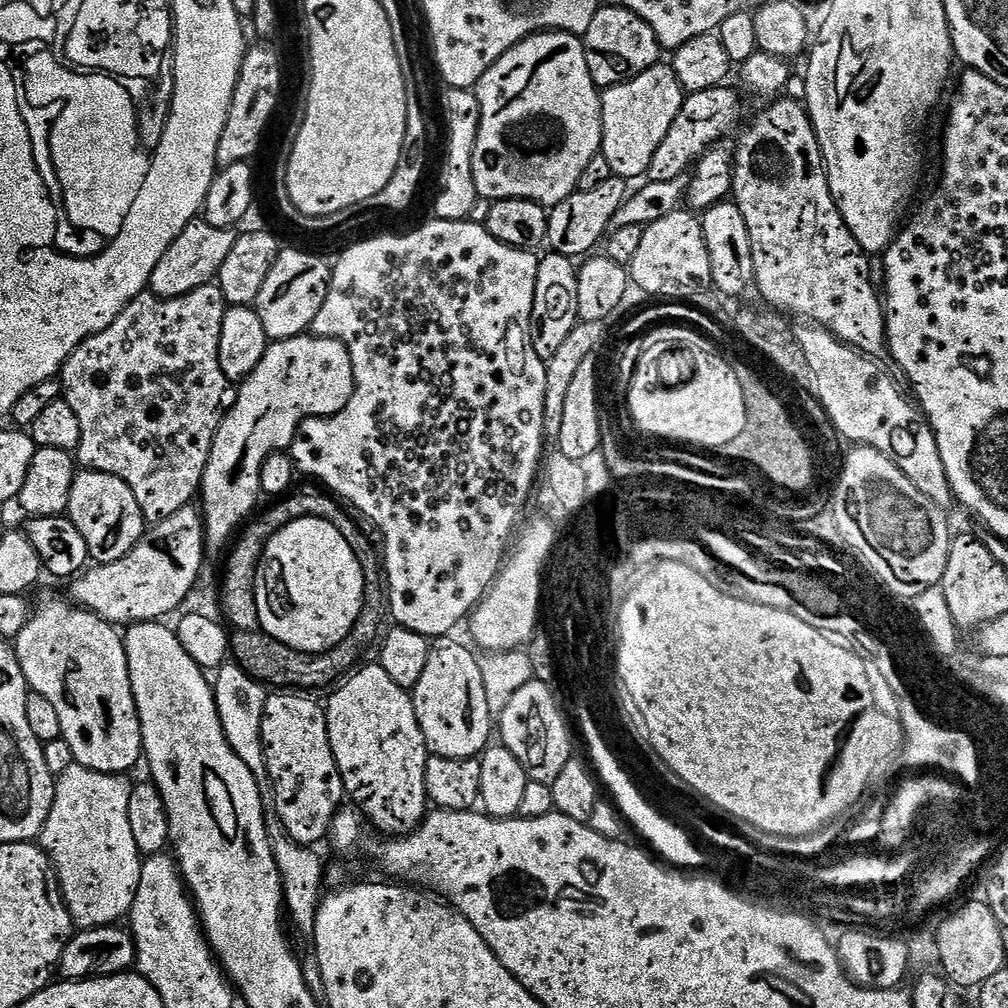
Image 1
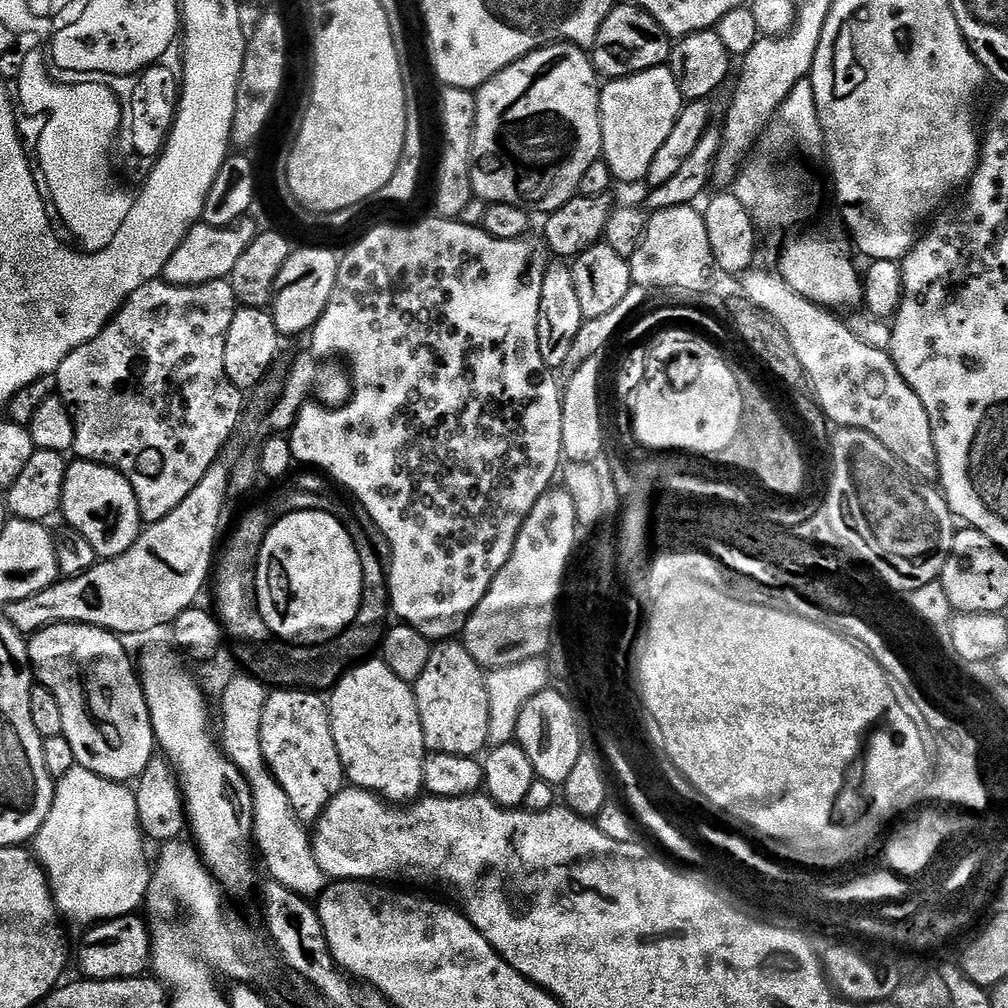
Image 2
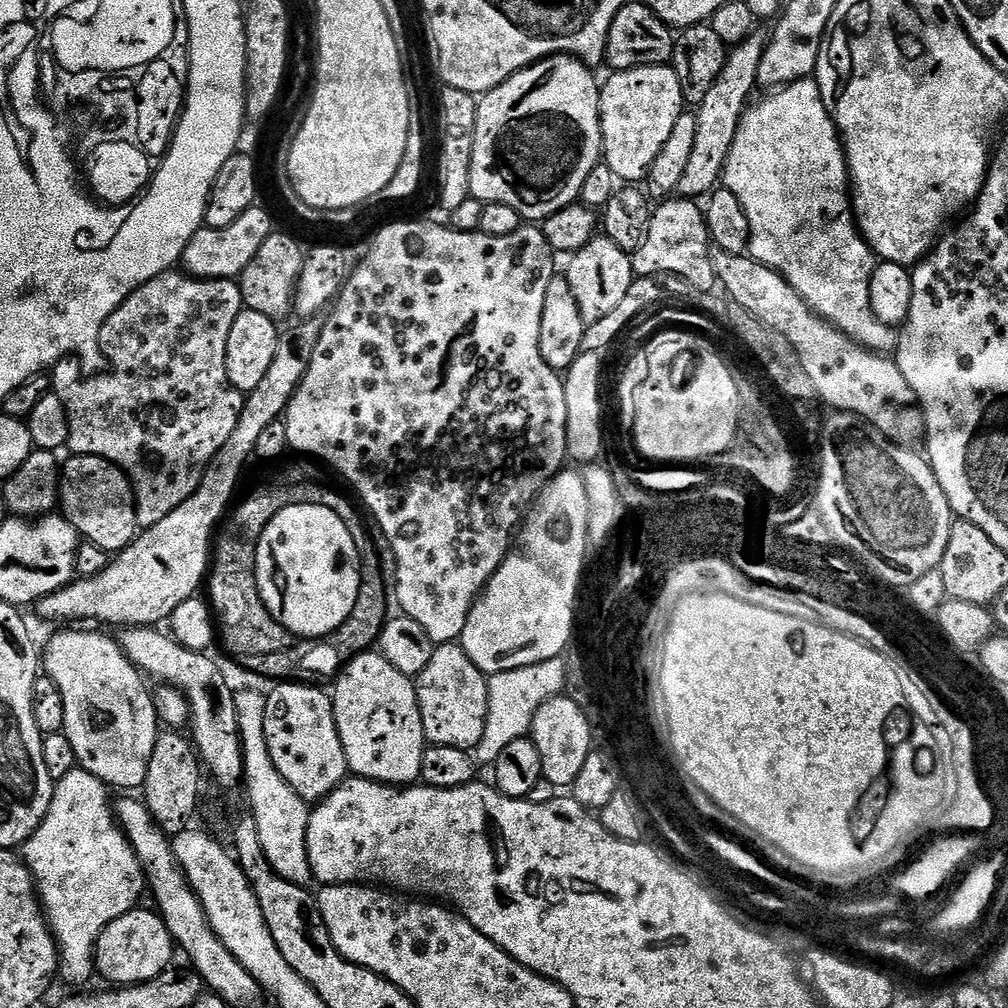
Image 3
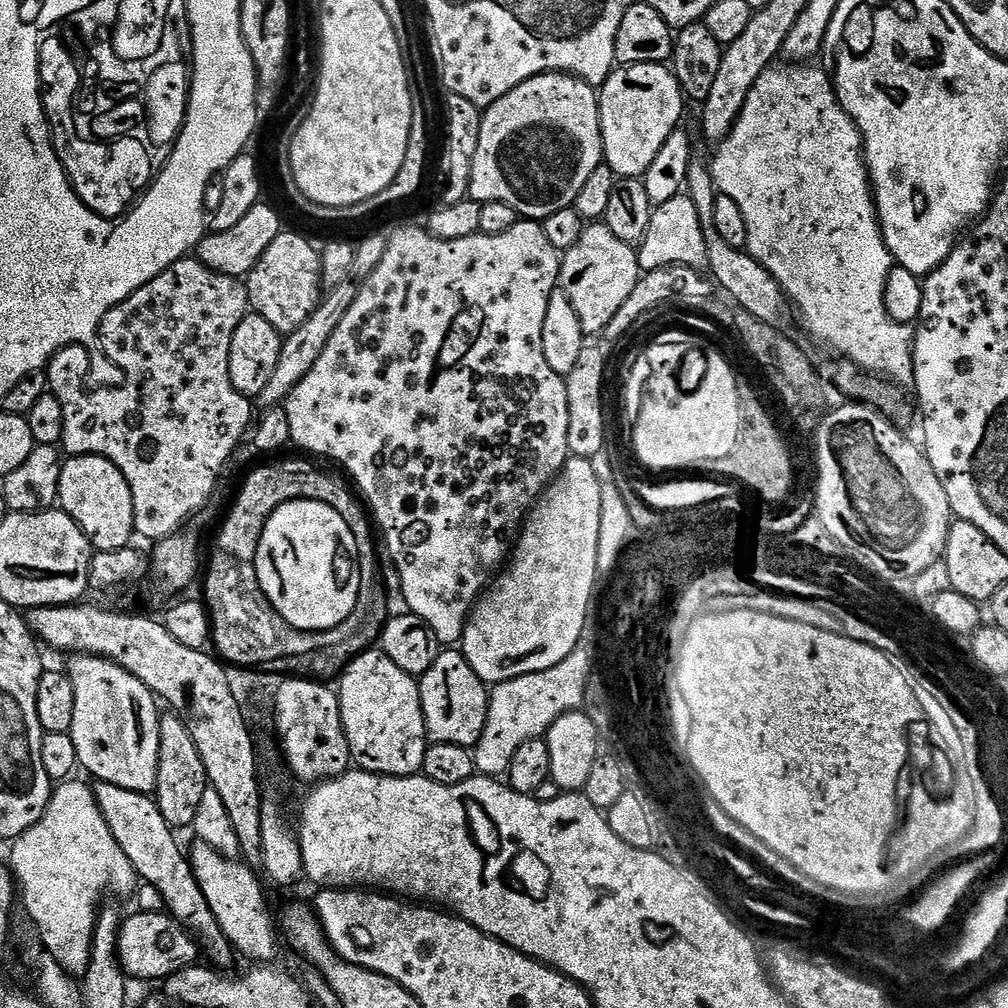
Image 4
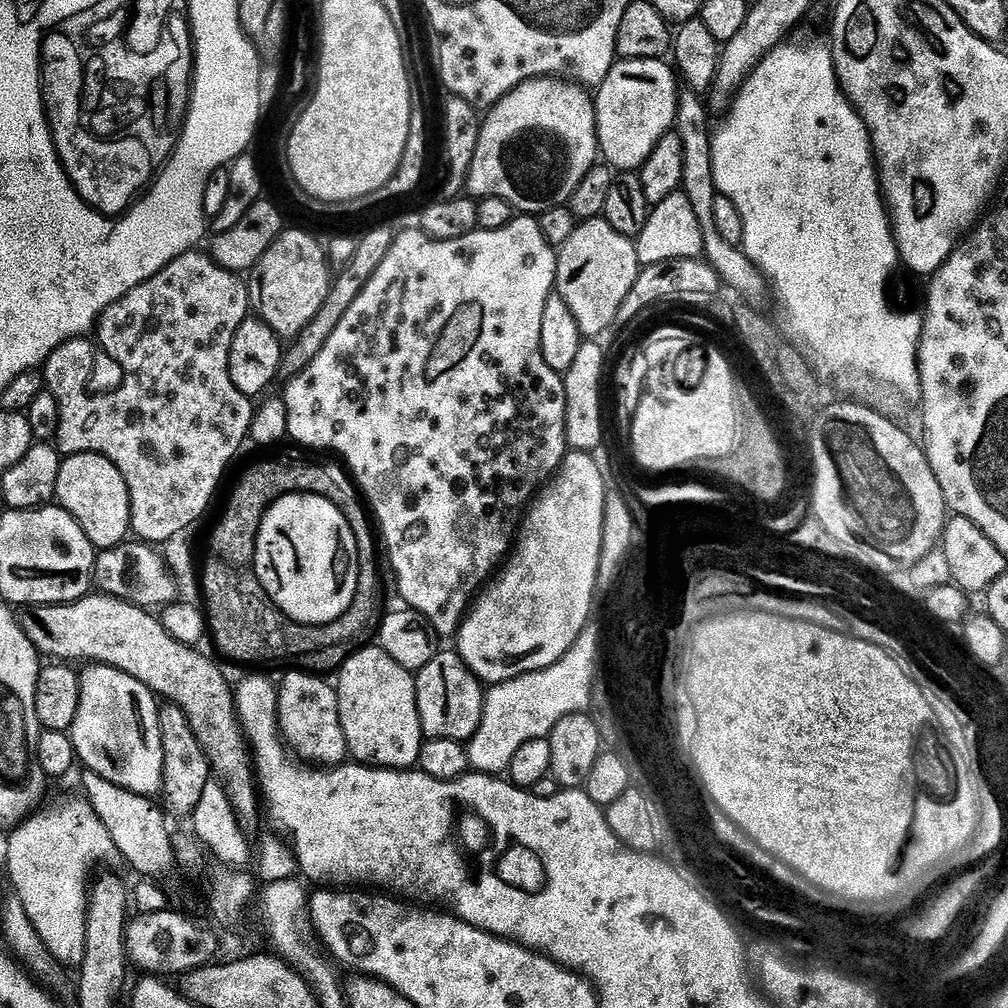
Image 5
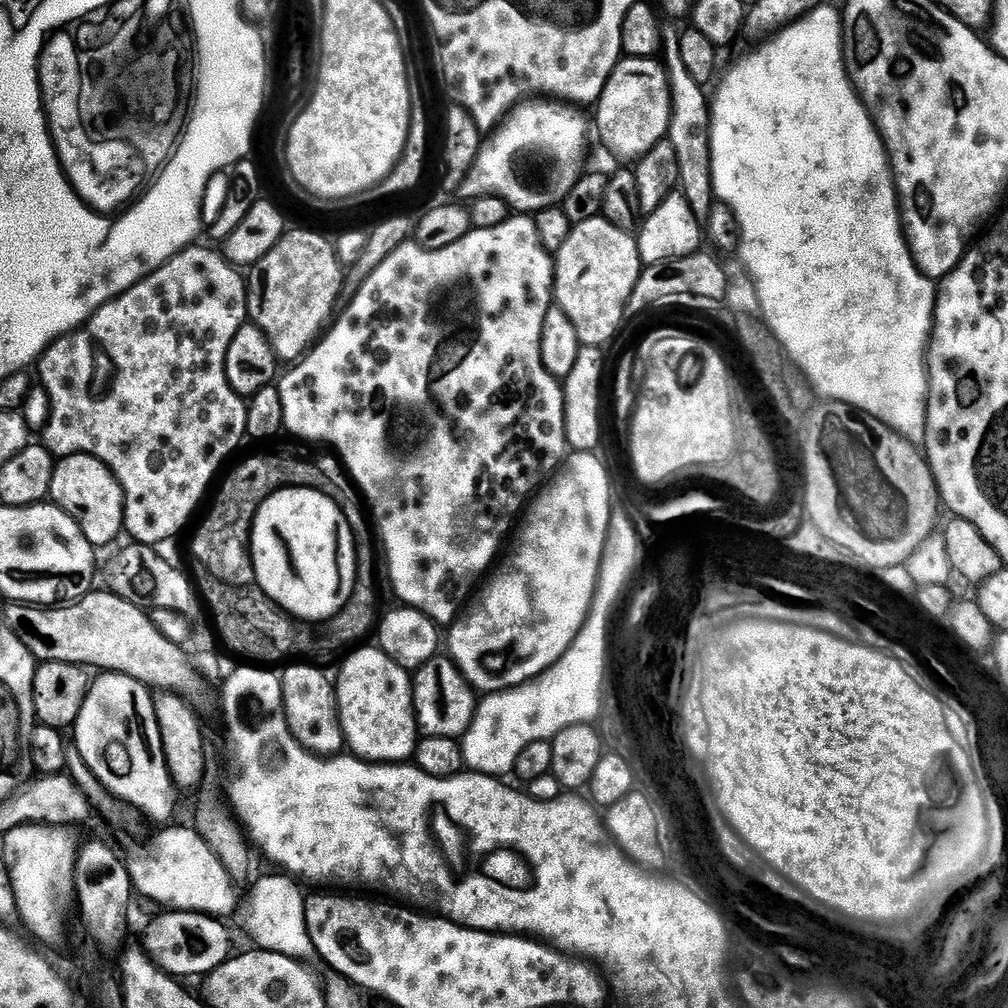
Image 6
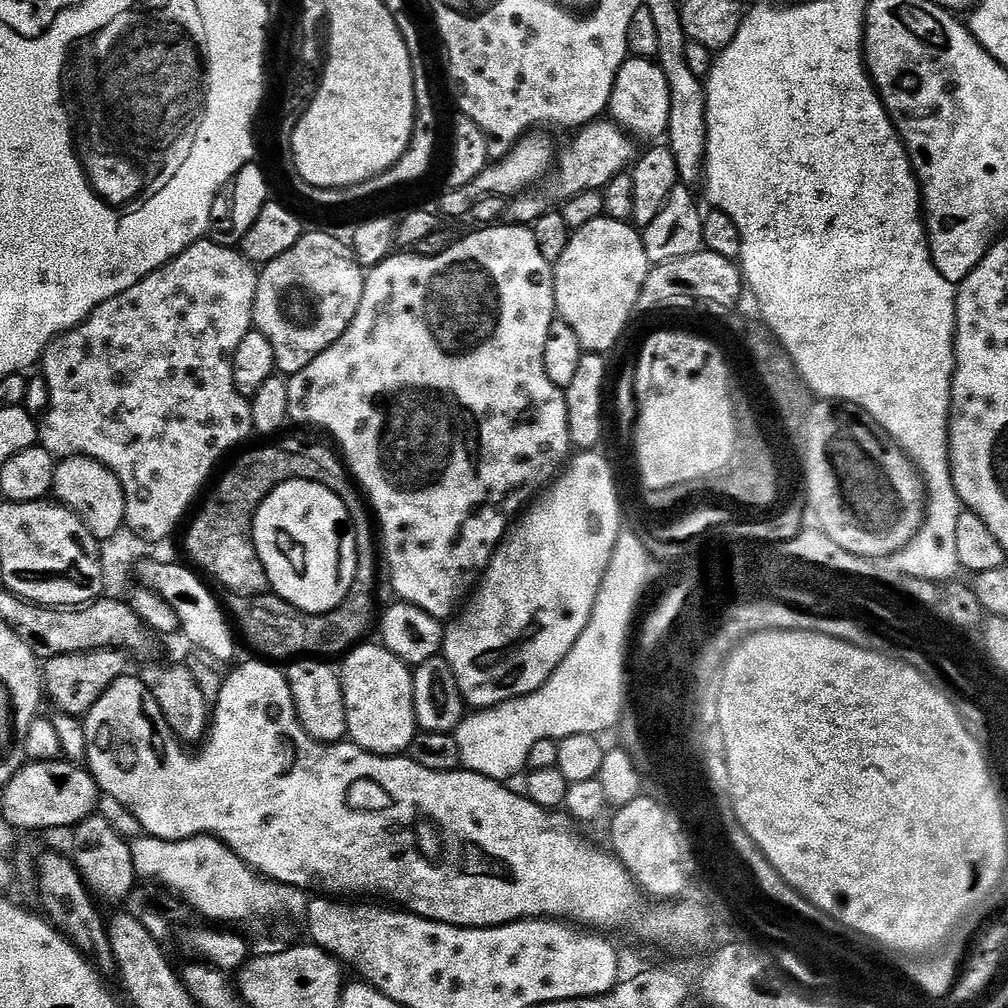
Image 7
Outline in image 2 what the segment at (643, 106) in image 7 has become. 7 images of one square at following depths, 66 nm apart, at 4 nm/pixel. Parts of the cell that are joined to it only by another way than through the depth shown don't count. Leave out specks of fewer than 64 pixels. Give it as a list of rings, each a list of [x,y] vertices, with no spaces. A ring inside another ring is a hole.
[[[668,66],[624,76],[621,80],[608,80],[603,85],[600,94],[600,129],[604,139],[602,159],[609,164],[617,181],[632,184],[647,177],[654,154],[658,154],[662,142],[670,138],[670,130],[674,130],[685,103],[675,74]]]

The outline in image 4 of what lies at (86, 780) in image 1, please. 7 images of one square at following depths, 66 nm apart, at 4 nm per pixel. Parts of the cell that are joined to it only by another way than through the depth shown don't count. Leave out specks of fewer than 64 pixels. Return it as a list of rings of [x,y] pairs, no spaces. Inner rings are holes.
[[[80,778],[57,783],[48,801],[48,809],[30,830],[16,837],[12,848],[10,867],[22,897],[22,908],[28,911],[27,919],[39,932],[39,940],[55,961],[71,977],[82,978],[88,973],[92,953],[92,935],[96,929],[96,918],[101,911],[100,899],[108,891],[121,892],[128,896],[138,885],[138,877],[129,858],[115,841],[110,827],[106,824],[102,810],[96,801],[91,783],[83,784]]]

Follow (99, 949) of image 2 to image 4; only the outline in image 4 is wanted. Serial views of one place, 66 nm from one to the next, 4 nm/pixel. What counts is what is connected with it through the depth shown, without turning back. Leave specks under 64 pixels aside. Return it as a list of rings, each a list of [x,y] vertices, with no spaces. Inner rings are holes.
[[[136,912],[129,920],[127,917],[121,923],[120,937],[116,939],[116,954],[120,967],[129,977],[137,976],[140,980],[163,982],[180,968],[197,963],[198,944],[193,933],[172,916],[160,912]]]

